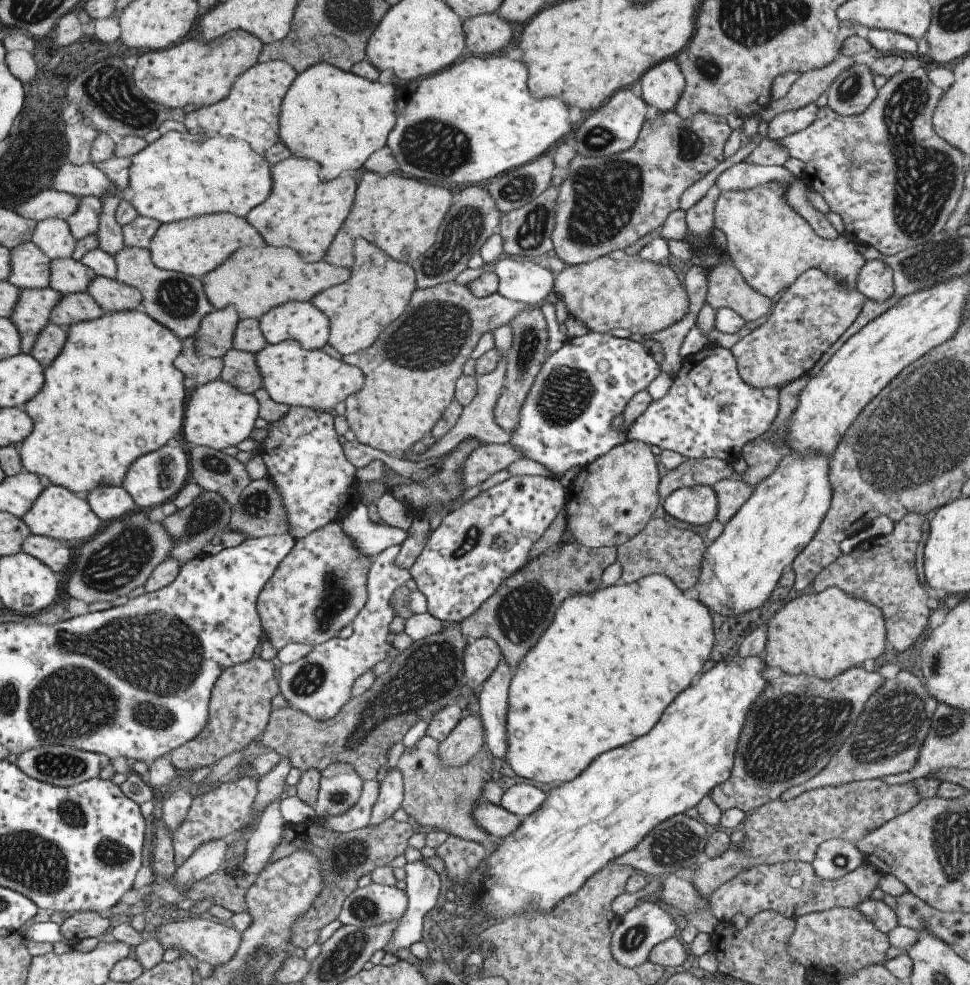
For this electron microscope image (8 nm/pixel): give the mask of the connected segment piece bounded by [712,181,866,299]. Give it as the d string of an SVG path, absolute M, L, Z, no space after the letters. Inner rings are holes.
M769 181L753 188L721 191L714 204L712 214L713 227L725 235L725 251L734 262L735 268L743 280L759 294L768 299L773 298L779 290L787 288L800 274L806 270L823 271L829 278L834 278L840 287L852 291L856 288L856 278L859 269L865 264L865 259L855 250L851 239L841 234L836 239L824 239L805 222L805 219L793 210L786 201L788 186L779 181Z

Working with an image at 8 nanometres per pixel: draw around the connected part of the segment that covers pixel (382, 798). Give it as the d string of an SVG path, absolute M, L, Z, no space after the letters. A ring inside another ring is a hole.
M397 767L391 768L379 779L378 797L370 812L368 825L378 825L400 808L403 798L402 776Z

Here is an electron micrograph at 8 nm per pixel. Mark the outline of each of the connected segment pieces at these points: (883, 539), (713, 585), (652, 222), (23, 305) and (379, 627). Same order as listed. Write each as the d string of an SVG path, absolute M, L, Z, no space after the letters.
M907 513L901 520L898 520L897 522L894 522L894 527L893 530L886 535L881 535L880 537L875 537L869 540L864 540L862 543L859 543L853 550L851 550L850 553L847 554L843 554L841 553L840 556L835 559L831 564L828 564L823 570L820 570L815 576L814 579L811 582L811 586L813 586L813 590L815 592L819 592L822 591L823 589L829 588L829 587L835 587L838 588L839 590L841 590L841 592L844 592L846 595L849 595L850 597L853 597L854 599L861 599L865 602L868 602L870 605L873 605L874 607L877 607L882 614L882 617L884 618L884 627L886 630L886 635L885 638L887 640L887 642L889 642L889 644L891 644L892 648L893 648L893 652L903 652L903 650L907 650L907 648L909 648L911 646L911 644L913 644L914 642L916 642L917 637L919 636L919 634L921 634L921 632L923 632L923 628L925 628L925 625L927 625L927 618L930 615L931 611L929 610L929 608L927 608L927 598L929 598L929 596L927 596L927 592L925 592L925 590L923 590L923 588L919 585L919 582L917 581L917 578L915 576L915 567L913 566L913 561L914 561L914 554L915 554L915 550L917 550L917 542L919 542L919 534L921 534L921 526L923 526L923 520L925 520L925 517L927 518L929 516L929 514L927 514L927 516L923 516L917 513Z
M783 455L776 469L753 488L751 496L704 550L694 588L697 600L719 616L760 608L779 576L813 538L830 503L829 457Z
M675 111L658 112L655 118L647 118L643 121L643 126L631 148L606 157L575 155L567 166L567 177L562 180L562 183L557 188L558 195L556 196L554 204L554 227L550 236L552 240L551 255L557 256L557 258L563 260L565 266L578 265L579 263L586 263L600 256L607 255L609 252L613 252L613 250L627 248L627 246L631 246L633 242L637 242L641 236L645 236L647 232L653 232L655 228L660 228L667 216L678 208L677 203L679 202L681 192L688 186L691 186L693 182L705 176L708 171L724 160L722 151L723 143L727 140L730 131L725 118L709 113L695 113L692 117L682 119L680 116L677 116Z
M51 287L20 289L9 320L19 333L21 352L30 351L37 333L49 322L49 311L61 298Z
M399 545L390 546L372 558L366 574L365 602L351 621L352 632L349 637L331 637L295 662L276 666L277 693L286 700L288 706L318 721L333 718L352 698L350 690L355 679L372 669L378 661L385 660L391 650L392 654L395 652L388 641L389 623L397 615L391 609L390 596L398 585L411 579L408 570L397 568L394 564L399 549Z

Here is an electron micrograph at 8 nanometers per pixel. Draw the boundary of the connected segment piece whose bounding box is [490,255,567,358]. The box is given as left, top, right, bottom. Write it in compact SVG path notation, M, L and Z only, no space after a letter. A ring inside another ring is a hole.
M509 255L501 256L490 266L490 269L497 275L498 289L496 292L503 298L539 307L543 319L545 319L547 333L547 342L544 350L545 358L548 358L555 351L559 350L567 339L567 336L559 332L558 323L555 319L555 304L549 300L549 295L553 294L555 273L552 273L543 265L542 259L531 260L521 257L510 257Z

